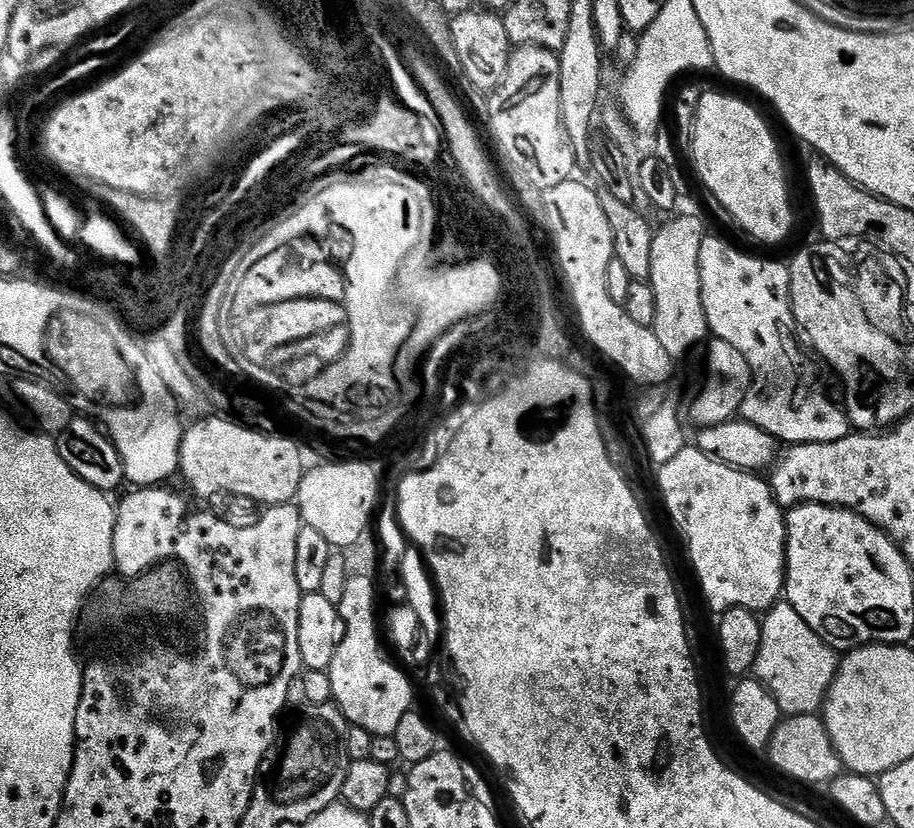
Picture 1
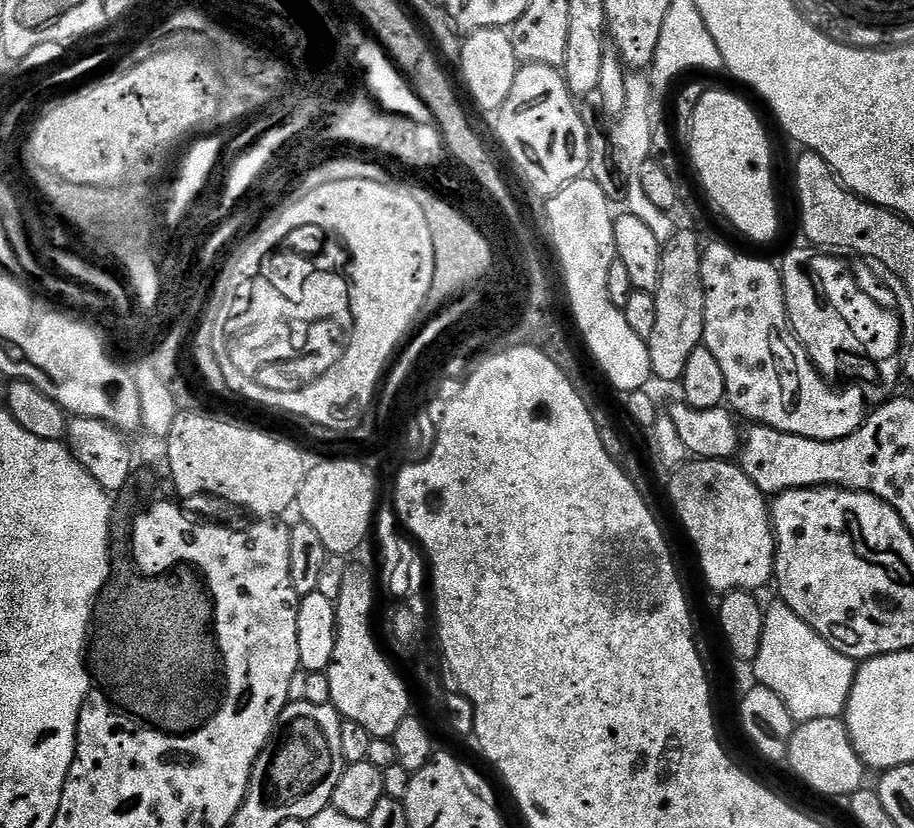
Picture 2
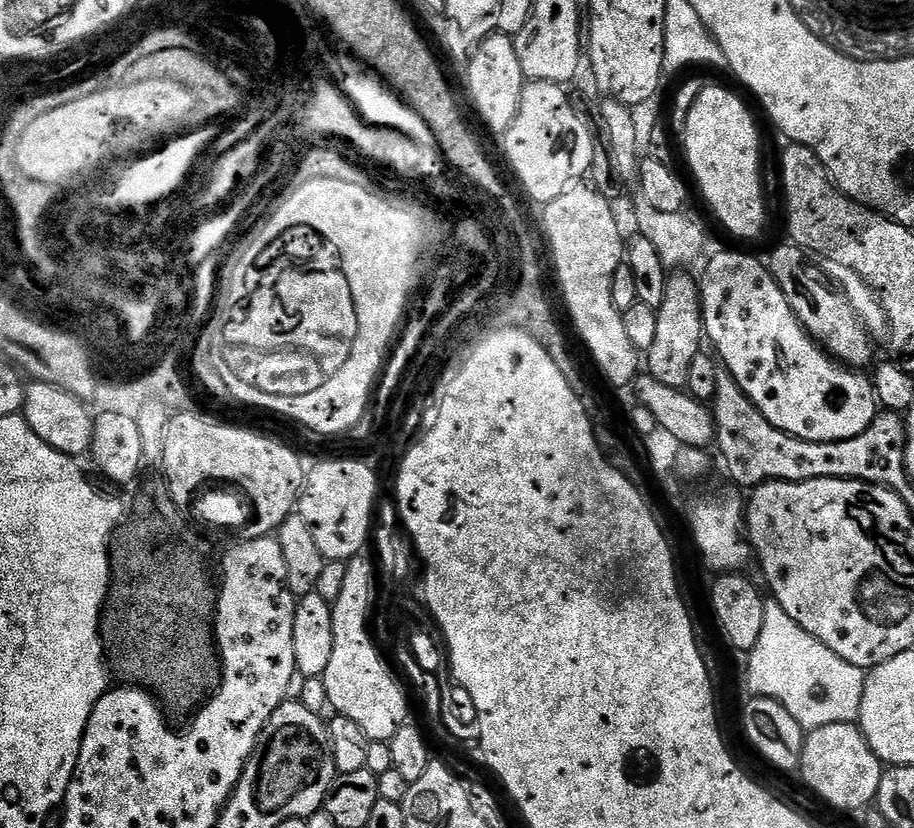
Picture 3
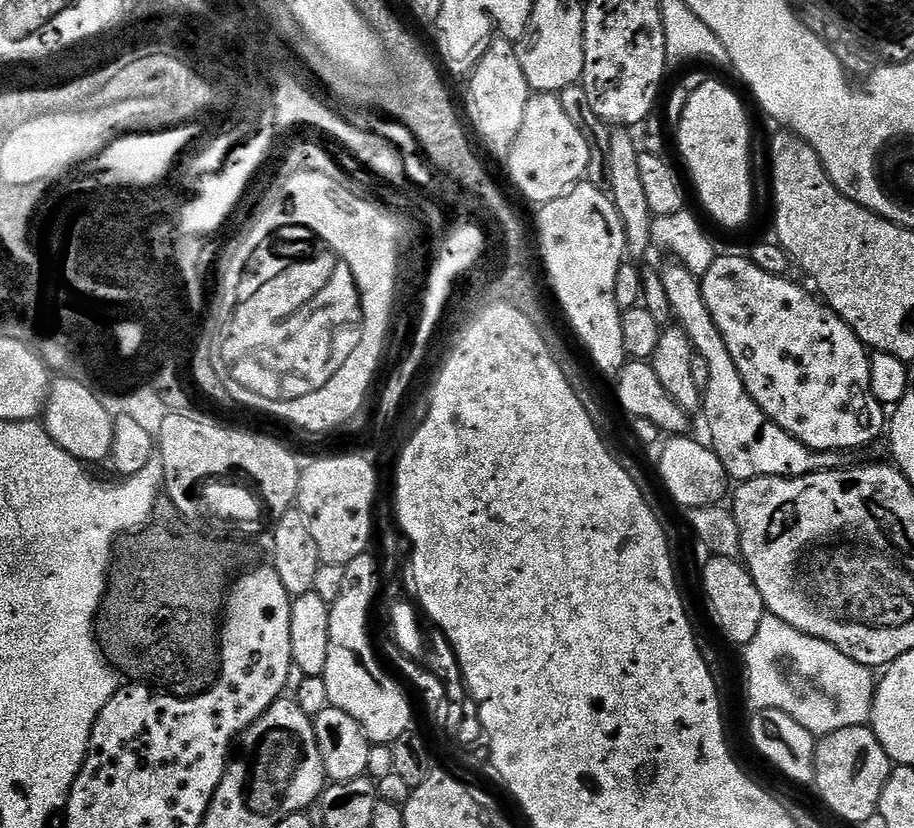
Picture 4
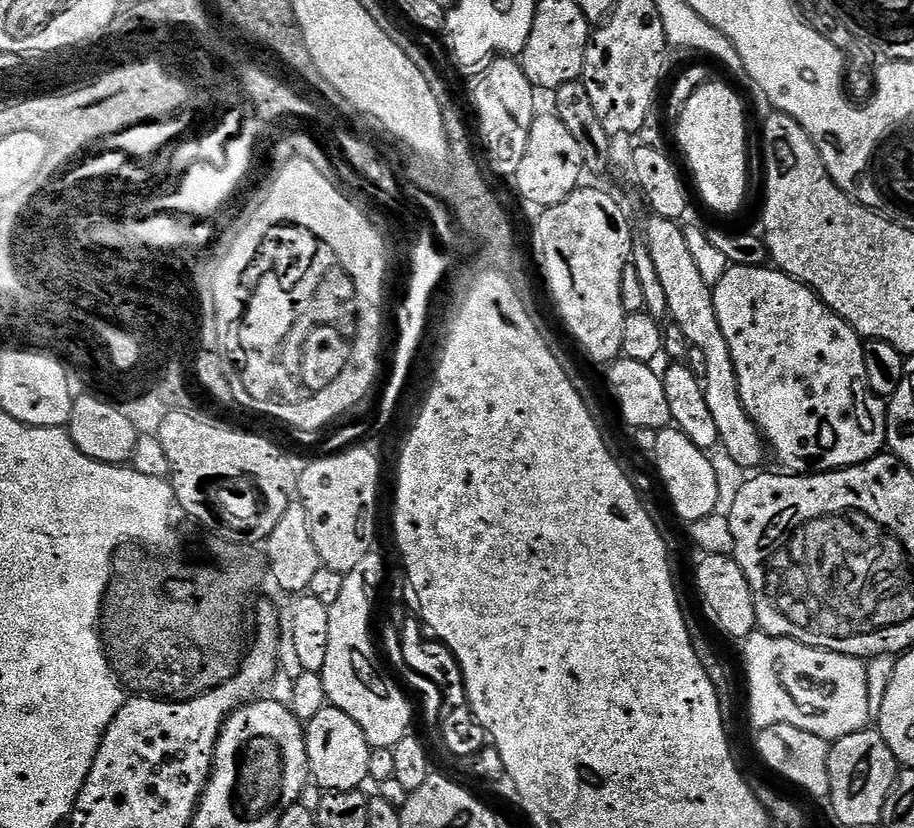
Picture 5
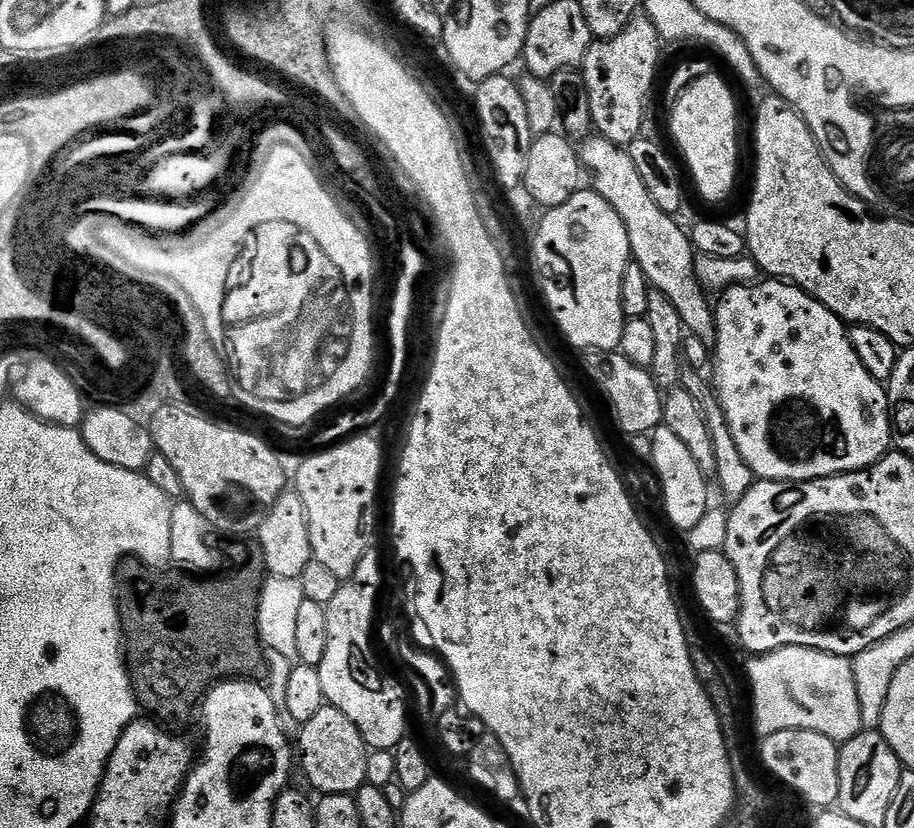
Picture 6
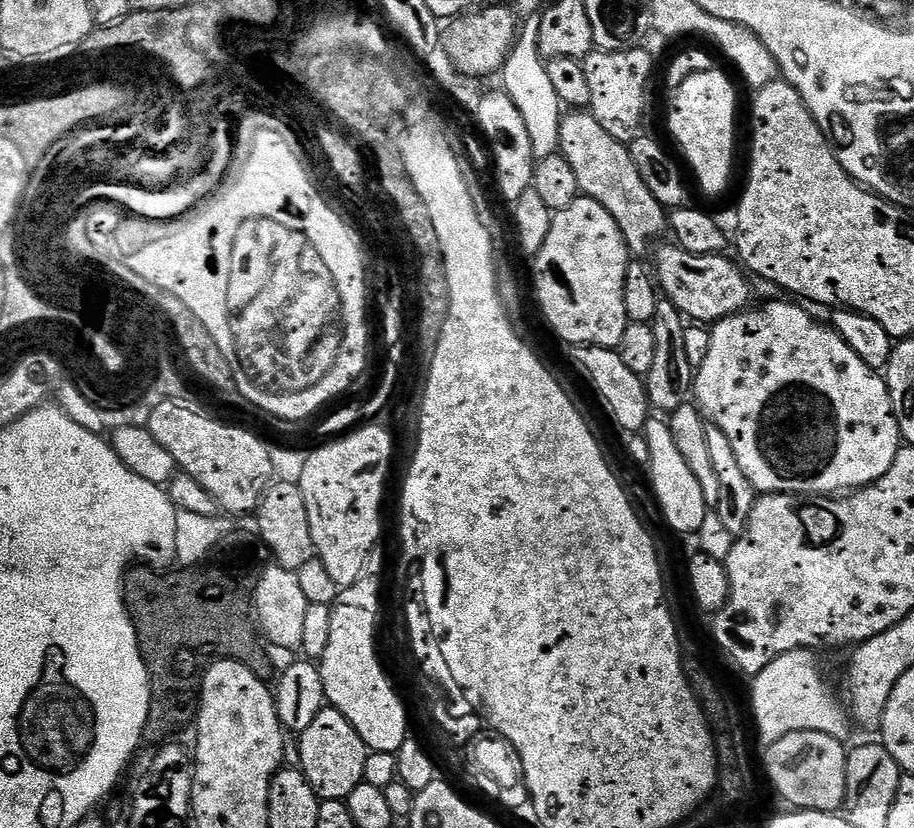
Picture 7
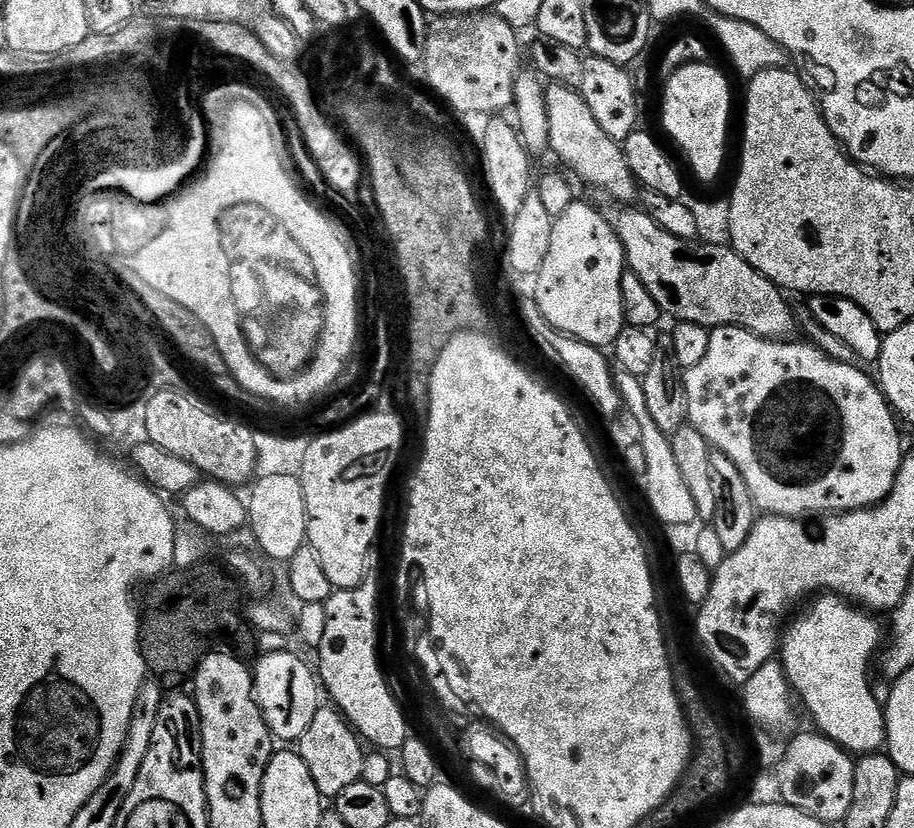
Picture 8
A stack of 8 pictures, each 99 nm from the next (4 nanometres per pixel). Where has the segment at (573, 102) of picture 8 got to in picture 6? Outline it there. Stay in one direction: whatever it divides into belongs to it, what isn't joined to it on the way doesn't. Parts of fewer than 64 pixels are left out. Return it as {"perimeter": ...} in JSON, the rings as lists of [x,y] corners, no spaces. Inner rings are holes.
{"perimeter":[[[593,134],[579,145],[578,155],[581,165],[592,175],[591,187],[610,206],[614,206],[618,218],[626,226],[626,234],[630,238],[632,260],[642,266],[642,274],[646,274],[649,285],[655,291],[666,294],[678,310],[680,321],[691,335],[702,338],[709,346],[716,342],[716,314],[713,301],[708,301],[709,293],[695,276],[695,260],[697,253],[693,249],[691,235],[680,229],[679,219],[661,210],[658,202],[646,190],[634,161],[630,159],[627,147],[615,144],[605,136]]]}

